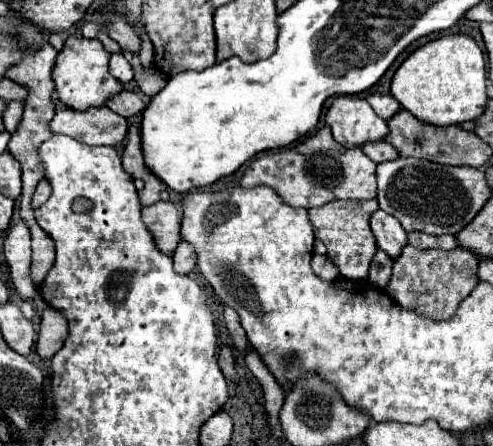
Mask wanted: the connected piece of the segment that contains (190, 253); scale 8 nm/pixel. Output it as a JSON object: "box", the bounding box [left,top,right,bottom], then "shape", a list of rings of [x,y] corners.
{"box":[173,240,197,274],"shape":[[[181,240],[173,254],[173,262],[175,262],[175,270],[179,274],[189,274],[197,264],[195,248],[191,248],[191,244],[187,244],[187,240]]]}

